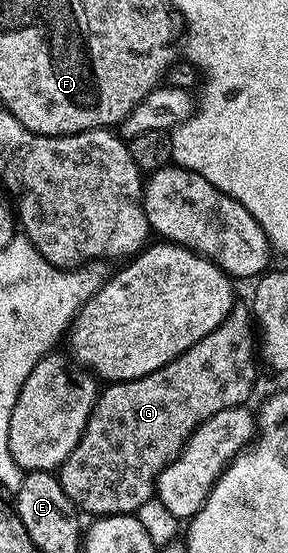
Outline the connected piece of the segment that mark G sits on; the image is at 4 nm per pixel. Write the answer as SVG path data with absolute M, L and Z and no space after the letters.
M235 304L230 314L200 343L188 347L164 367L131 381L107 384L98 394L92 415L80 435L80 443L57 470L56 476L64 487L64 495L72 499L83 514L94 513L95 518L134 515L142 504L156 493L158 477L186 447L190 436L208 419L225 409L237 409L247 404L254 389L256 361L256 322L249 304Z

